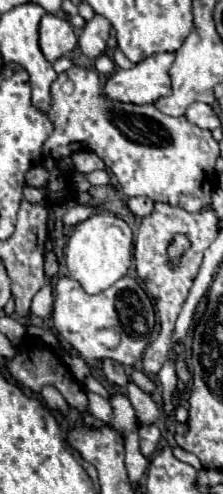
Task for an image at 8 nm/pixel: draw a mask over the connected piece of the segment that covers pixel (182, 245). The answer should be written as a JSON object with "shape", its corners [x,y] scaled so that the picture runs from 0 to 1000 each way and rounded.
{"shape":[[[794,474],[794,478],[776,482],[776,490],[749,498],[749,522],[758,522],[758,530],[767,530],[767,534],[794,530],[794,526],[839,510],[848,498],[857,498],[848,482],[839,482],[830,474]]]}

